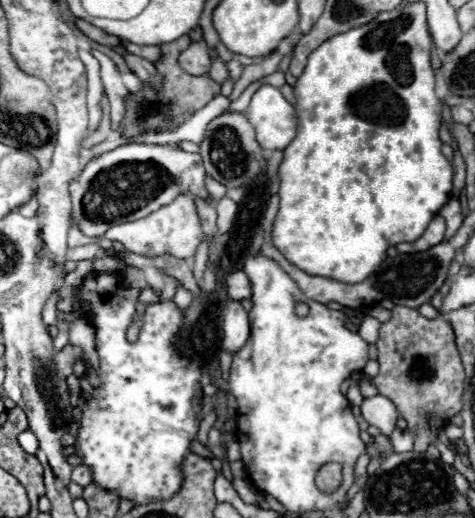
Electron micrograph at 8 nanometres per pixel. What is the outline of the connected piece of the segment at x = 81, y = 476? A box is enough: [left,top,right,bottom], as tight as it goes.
[72,465,92,487]

